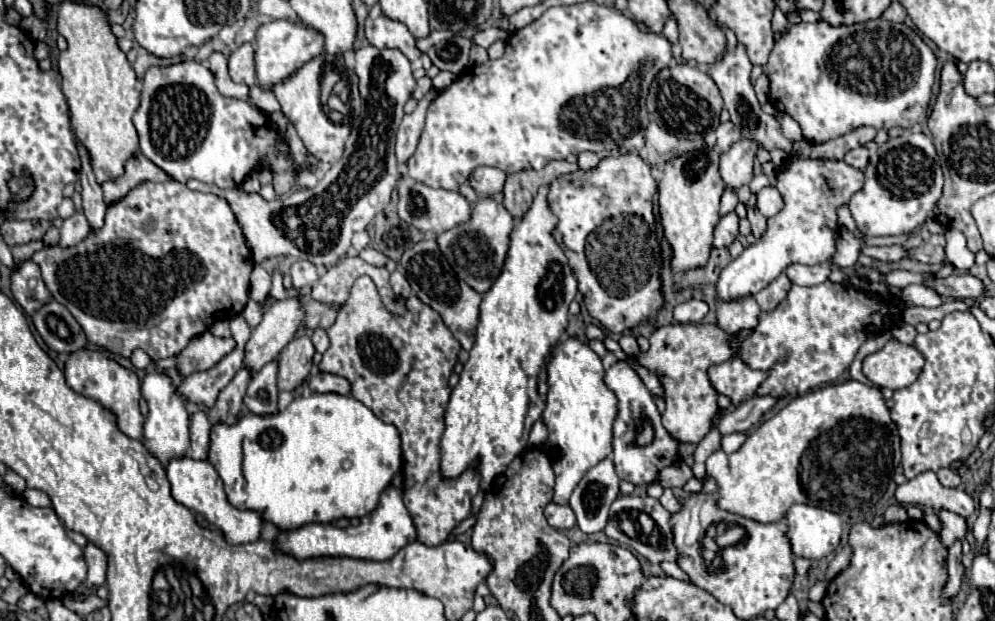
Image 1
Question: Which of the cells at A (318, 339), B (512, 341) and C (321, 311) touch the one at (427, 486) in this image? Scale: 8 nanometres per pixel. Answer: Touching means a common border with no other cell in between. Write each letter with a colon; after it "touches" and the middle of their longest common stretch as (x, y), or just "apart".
A: touches (329, 342)
B: touches (439, 451)
C: touches (334, 320)

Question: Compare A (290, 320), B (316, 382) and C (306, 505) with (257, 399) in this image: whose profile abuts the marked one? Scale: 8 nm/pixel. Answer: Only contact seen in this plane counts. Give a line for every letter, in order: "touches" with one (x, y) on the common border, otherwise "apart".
A: touches (263, 365)
B: apart
C: touches (261, 415)

